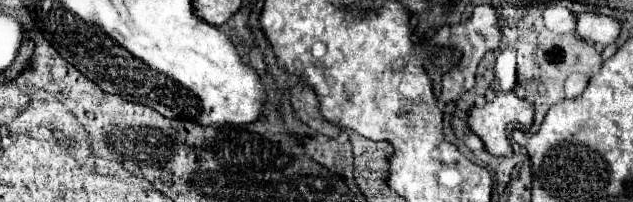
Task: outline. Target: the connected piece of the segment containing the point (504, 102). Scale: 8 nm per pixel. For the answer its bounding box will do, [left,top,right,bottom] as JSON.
[469,88,533,156]

